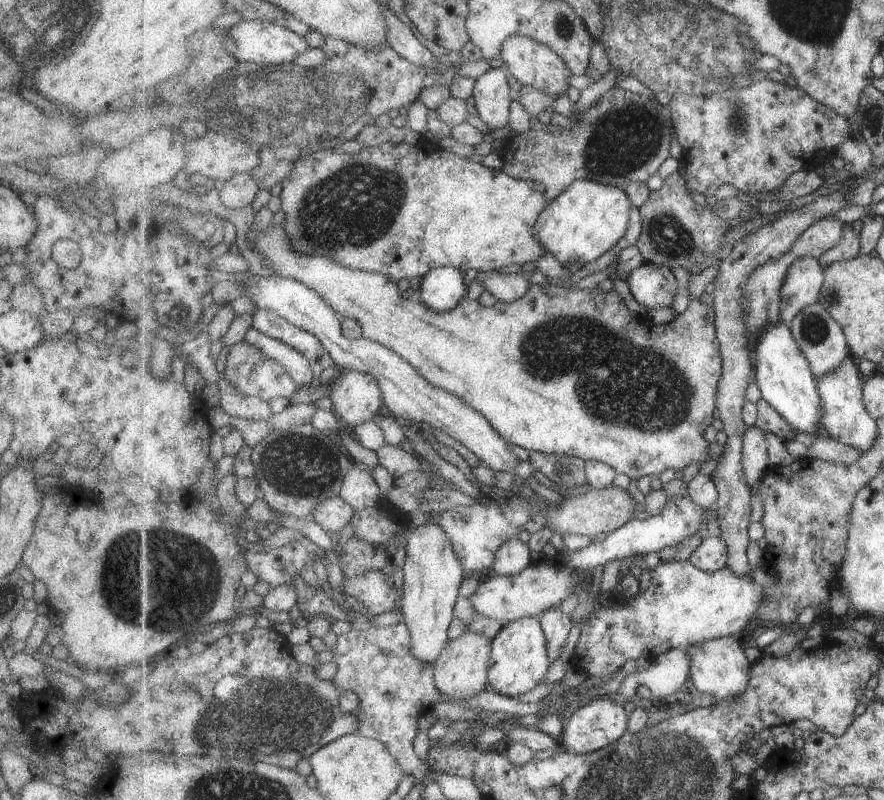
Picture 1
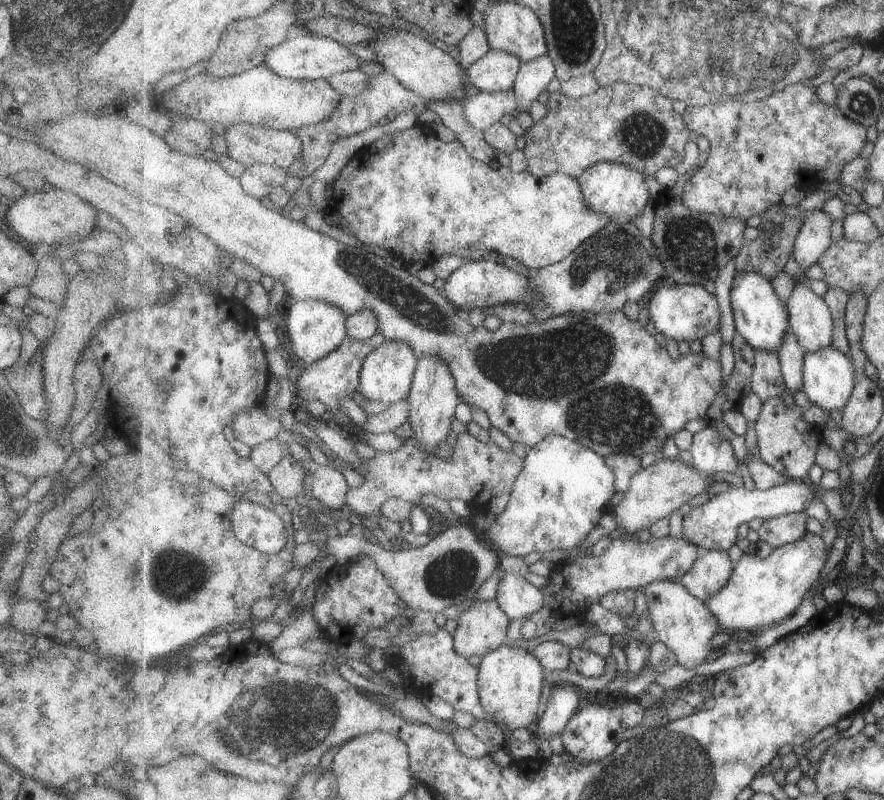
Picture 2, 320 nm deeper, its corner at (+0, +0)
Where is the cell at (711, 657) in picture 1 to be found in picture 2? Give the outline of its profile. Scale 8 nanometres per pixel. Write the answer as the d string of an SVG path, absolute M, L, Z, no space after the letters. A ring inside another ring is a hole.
M673 580L653 581L642 591L647 598L658 640L667 644L677 655L677 663L683 669L696 671L717 655L717 650L709 646L709 640L722 628L704 600L697 598L683 583Z

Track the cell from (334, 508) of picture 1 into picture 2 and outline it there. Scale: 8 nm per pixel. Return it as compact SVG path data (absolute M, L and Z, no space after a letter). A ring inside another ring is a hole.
M333 464L318 465L310 478L309 488L322 505L336 509L346 508L346 496L351 488L341 469Z

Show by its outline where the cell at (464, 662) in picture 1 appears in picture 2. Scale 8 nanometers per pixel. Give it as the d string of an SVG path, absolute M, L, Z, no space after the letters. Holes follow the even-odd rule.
M498 599L475 601L460 614L459 626L454 634L455 648L460 655L484 657L508 642L509 615L502 609Z

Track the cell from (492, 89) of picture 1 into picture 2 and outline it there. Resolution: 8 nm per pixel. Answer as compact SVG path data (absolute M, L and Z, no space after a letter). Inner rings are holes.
M491 49L467 70L467 80L477 91L498 93L514 88L522 60L513 53Z

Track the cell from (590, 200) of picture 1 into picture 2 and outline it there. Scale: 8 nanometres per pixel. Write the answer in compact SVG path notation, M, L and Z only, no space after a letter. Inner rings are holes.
M599 161L585 170L578 179L588 207L609 215L615 221L633 220L645 210L647 202L652 200L645 176L640 170L626 164Z

